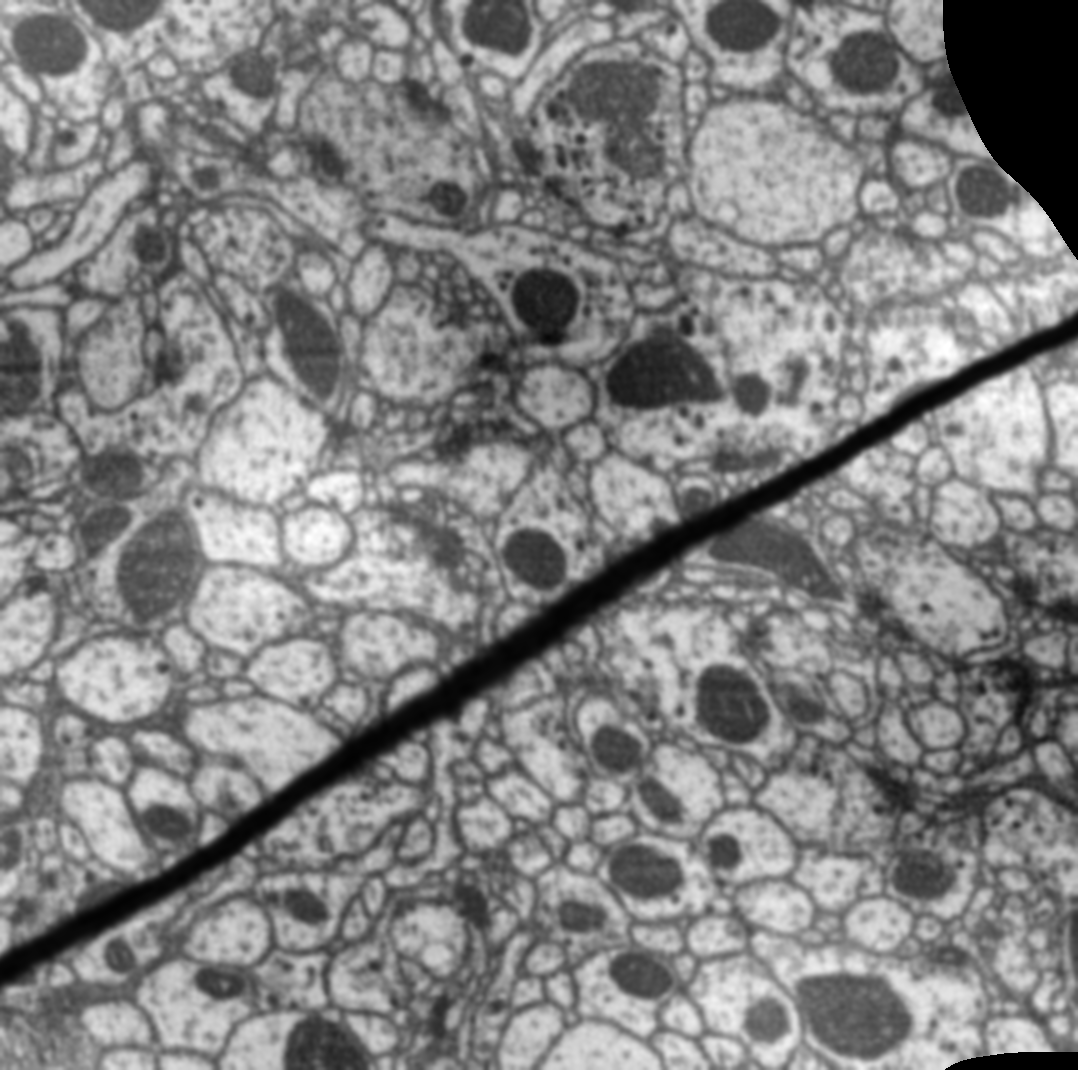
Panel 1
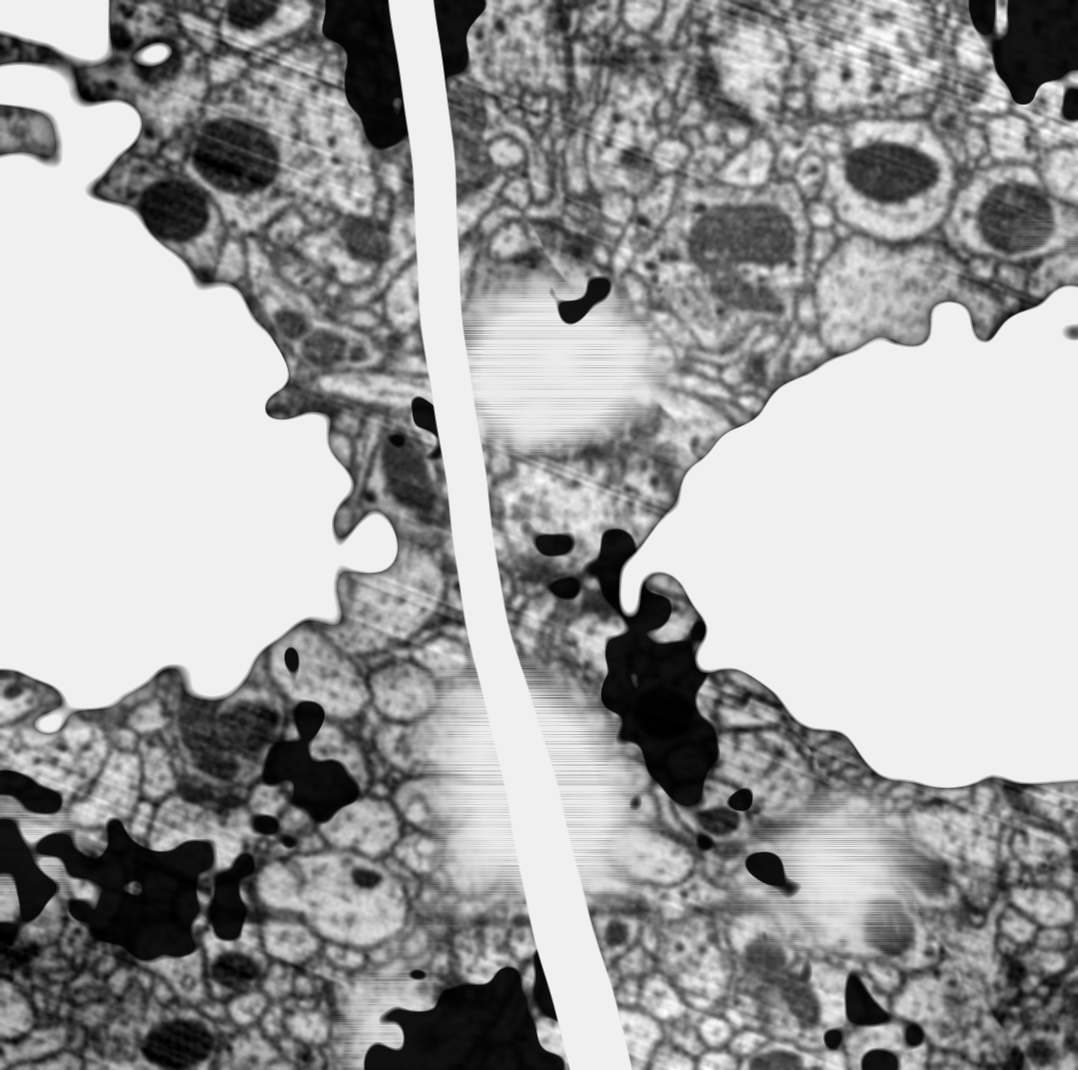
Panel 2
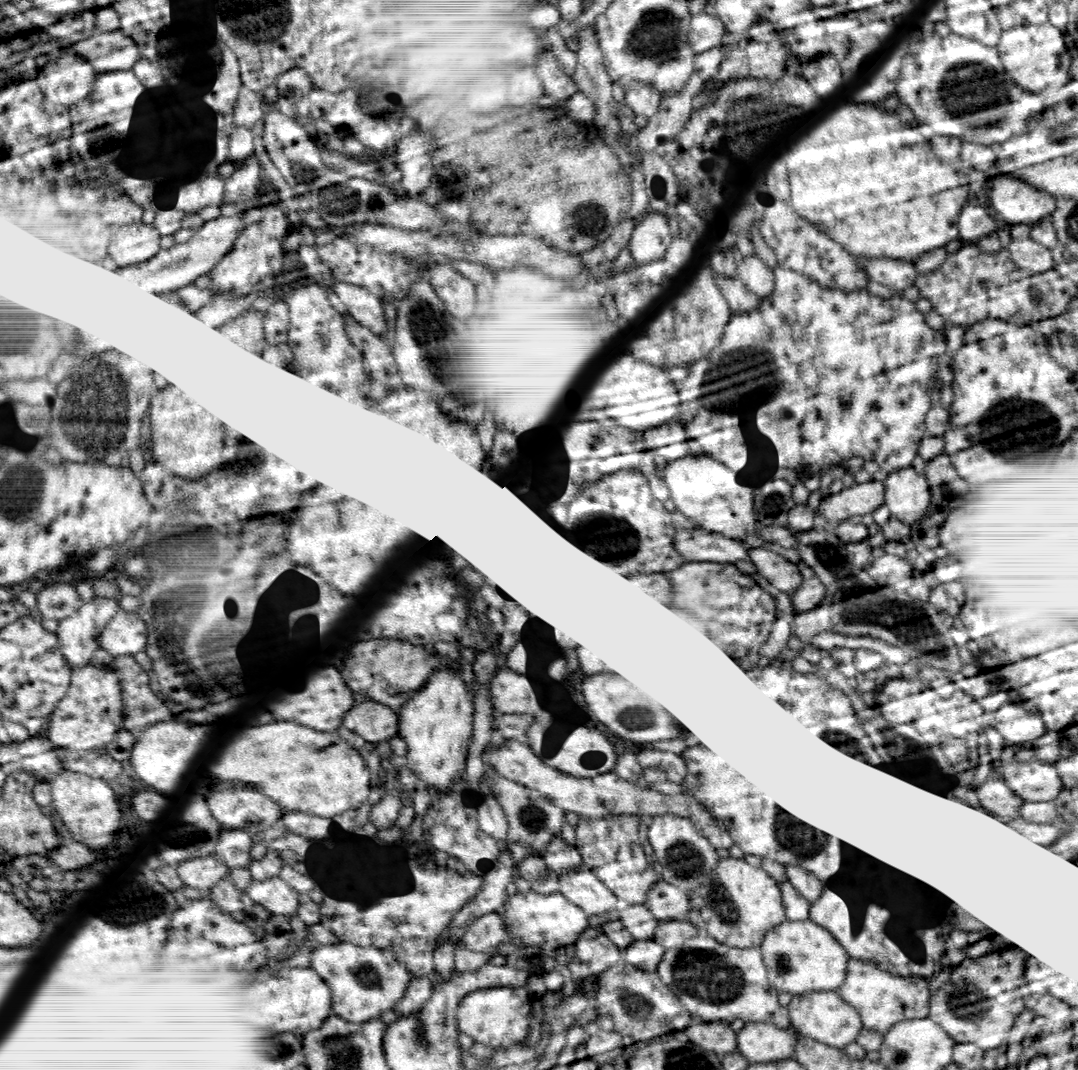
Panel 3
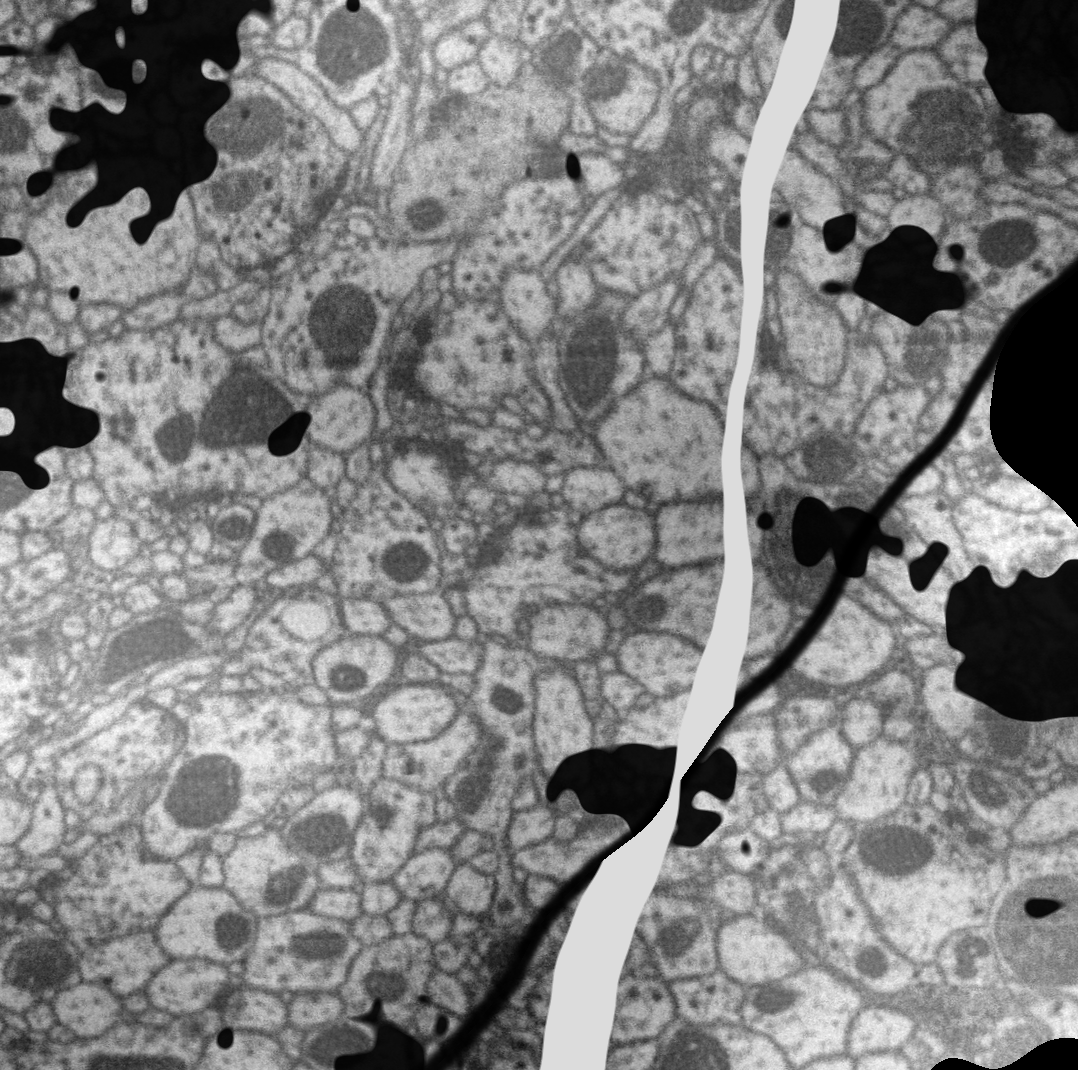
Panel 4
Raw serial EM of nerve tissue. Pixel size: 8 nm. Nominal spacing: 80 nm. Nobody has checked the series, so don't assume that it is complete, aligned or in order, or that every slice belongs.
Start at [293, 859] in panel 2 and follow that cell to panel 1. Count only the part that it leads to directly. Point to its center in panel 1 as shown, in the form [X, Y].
[289, 752]

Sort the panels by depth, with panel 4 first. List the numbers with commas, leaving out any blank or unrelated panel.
4, 1, 3, 2

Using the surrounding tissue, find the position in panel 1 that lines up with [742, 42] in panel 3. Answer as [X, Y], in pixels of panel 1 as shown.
[581, 12]

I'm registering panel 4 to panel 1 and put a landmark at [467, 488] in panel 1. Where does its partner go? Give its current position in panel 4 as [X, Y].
[452, 495]

